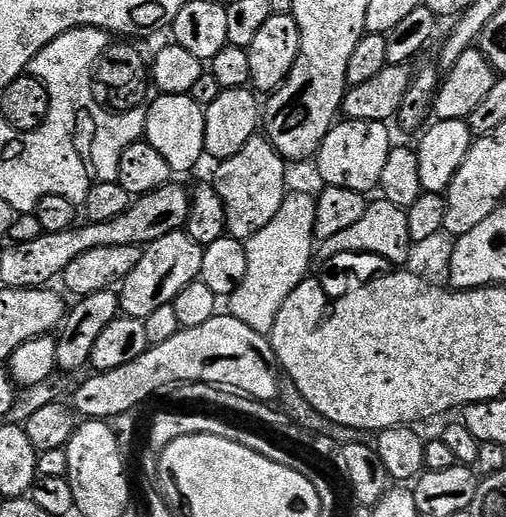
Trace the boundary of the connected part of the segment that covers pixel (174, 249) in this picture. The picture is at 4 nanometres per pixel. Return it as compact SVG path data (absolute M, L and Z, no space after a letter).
M183 230L169 232L163 238L157 238L152 244L146 245L141 262L137 262L137 266L133 266L131 273L118 285L120 313L143 321L160 306L174 304L177 294L181 294L185 286L199 279L203 250L204 247Z

